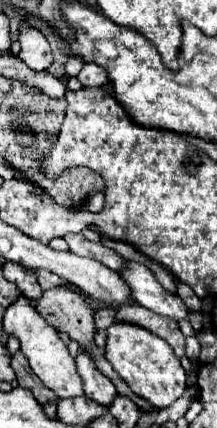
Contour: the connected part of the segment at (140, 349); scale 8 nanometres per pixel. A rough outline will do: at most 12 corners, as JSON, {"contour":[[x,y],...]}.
{"contour":[[115,321],[105,357],[157,409],[187,387],[179,357],[145,327]]}

